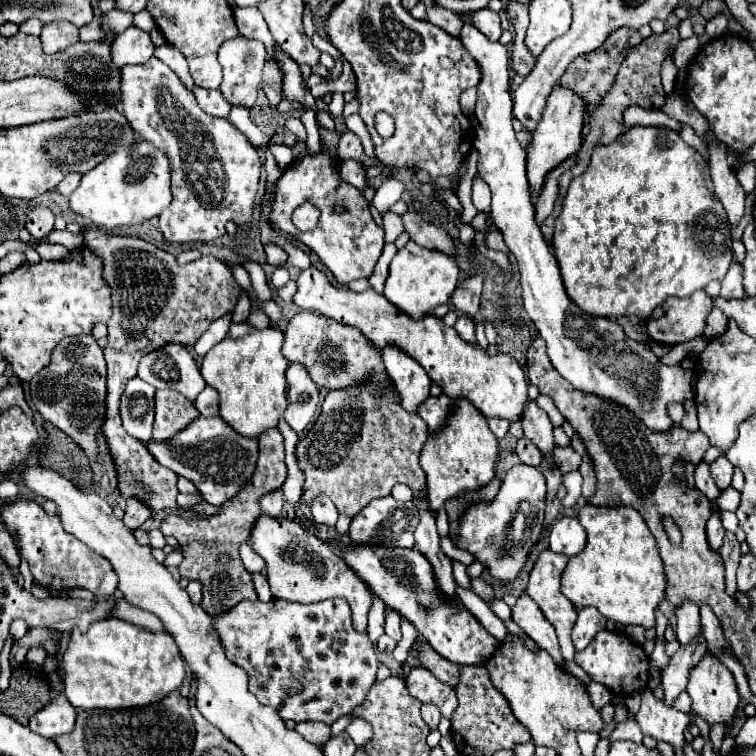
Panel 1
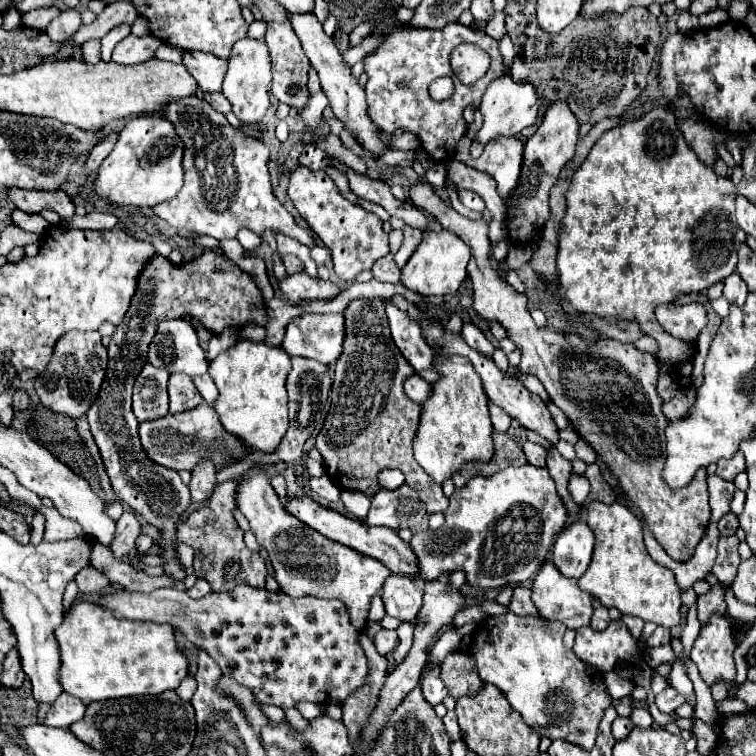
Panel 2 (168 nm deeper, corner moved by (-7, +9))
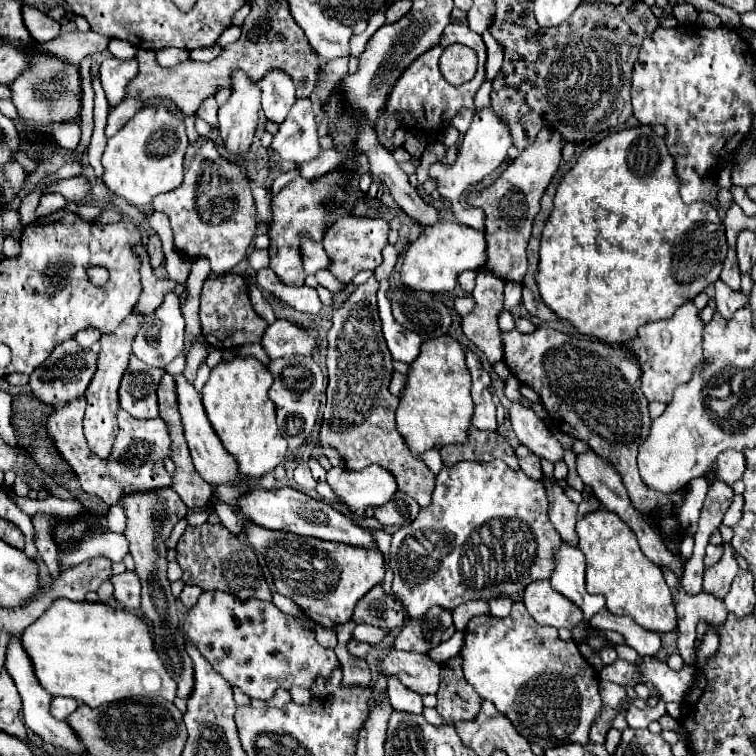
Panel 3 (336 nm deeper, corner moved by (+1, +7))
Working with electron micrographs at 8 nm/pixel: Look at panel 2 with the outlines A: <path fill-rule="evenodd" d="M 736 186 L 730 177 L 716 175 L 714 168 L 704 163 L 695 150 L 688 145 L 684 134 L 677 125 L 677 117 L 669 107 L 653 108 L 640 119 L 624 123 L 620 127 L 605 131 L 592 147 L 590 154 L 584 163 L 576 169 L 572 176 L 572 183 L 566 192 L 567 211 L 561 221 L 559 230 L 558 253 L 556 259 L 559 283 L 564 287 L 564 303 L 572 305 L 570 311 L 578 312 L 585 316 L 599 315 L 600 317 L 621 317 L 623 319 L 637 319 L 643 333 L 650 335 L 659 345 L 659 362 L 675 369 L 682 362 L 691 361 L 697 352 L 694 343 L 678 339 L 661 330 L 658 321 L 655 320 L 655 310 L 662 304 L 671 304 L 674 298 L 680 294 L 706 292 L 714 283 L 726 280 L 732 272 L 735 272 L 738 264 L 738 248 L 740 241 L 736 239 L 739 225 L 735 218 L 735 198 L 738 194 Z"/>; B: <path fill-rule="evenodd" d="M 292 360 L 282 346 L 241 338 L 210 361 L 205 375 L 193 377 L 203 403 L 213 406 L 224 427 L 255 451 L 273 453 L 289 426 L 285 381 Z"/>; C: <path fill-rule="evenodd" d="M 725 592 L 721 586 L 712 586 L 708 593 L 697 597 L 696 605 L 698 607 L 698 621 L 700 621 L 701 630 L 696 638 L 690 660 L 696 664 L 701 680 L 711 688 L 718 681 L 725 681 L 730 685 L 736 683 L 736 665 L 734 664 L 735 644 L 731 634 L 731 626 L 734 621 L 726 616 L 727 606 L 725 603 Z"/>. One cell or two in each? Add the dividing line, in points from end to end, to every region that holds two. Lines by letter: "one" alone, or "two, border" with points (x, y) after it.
A: one
B: two, border (207, 374), (212, 379), (218, 392), (214, 406)
C: two, border (725, 615), (723, 613), (714, 613), (701, 628)

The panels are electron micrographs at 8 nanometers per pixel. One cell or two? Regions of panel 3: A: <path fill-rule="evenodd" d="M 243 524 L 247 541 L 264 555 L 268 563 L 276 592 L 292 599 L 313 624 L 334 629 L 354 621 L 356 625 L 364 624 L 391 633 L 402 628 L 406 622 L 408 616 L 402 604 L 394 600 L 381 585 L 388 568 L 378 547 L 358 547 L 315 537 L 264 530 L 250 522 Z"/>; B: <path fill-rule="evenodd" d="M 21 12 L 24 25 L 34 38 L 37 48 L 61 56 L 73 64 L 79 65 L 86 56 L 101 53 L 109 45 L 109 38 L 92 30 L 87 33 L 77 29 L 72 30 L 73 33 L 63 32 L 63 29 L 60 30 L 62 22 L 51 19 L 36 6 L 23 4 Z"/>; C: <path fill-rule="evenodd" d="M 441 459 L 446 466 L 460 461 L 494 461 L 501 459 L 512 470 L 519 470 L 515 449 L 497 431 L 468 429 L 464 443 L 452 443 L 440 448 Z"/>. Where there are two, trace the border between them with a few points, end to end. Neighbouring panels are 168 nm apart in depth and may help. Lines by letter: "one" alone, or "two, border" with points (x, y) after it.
A: two, border (380, 584), (376, 584), (355, 603), (351, 620)
B: two, border (63, 32), (51, 40), (36, 44)
C: one

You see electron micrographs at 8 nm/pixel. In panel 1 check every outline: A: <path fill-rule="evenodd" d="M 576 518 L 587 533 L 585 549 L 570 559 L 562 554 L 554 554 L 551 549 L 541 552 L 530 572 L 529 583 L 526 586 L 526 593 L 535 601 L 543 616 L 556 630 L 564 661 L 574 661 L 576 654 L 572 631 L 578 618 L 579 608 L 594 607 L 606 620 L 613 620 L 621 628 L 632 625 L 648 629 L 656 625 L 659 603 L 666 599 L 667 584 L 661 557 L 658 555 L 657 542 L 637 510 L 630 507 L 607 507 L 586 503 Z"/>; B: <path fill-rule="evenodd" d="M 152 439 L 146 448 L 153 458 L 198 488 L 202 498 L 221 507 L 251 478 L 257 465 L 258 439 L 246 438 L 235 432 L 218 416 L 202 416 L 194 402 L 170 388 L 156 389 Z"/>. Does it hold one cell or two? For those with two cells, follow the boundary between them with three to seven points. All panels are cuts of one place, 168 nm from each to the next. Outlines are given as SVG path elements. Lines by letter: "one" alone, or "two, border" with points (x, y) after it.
A: two, border (568, 559), (562, 571), (559, 590), (578, 608)
B: two, border (199, 415), (166, 440), (152, 440)

